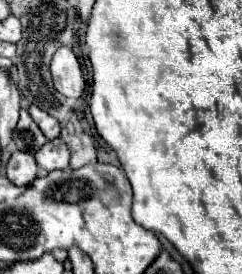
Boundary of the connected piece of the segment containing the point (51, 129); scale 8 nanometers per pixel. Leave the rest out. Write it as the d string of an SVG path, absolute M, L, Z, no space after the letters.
M32 105L28 111L30 111L32 119L38 123L38 127L42 129L42 133L46 135L46 139L56 139L56 137L60 135L60 125L58 125L58 121L56 121L52 115L44 113L44 111L38 109L36 105Z

